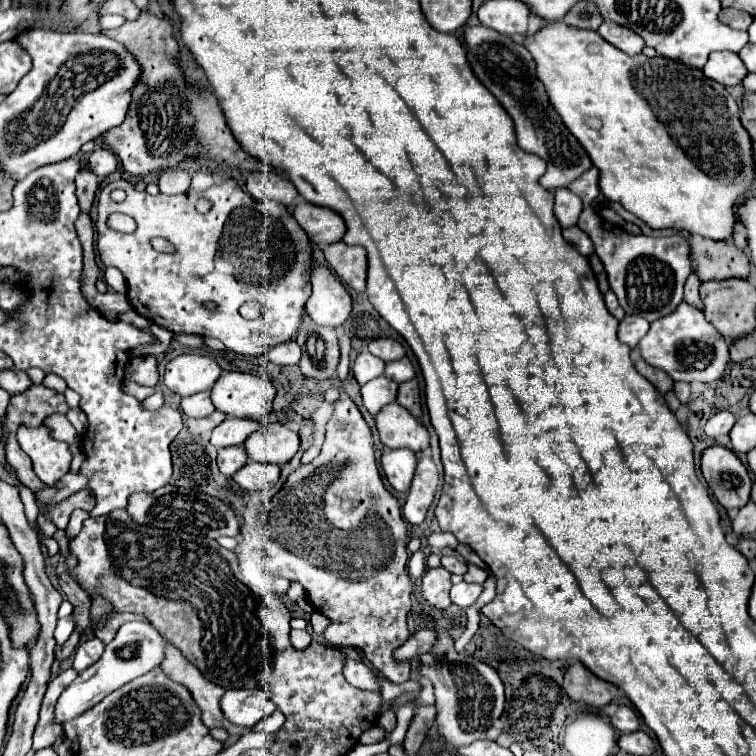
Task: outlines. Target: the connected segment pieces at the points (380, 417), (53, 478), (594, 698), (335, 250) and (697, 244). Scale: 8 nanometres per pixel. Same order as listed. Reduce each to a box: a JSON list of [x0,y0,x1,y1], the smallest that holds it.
[[376,403,430,453],[18,425,72,487],[564,663,616,707],[324,243,368,293],[690,235,750,281]]

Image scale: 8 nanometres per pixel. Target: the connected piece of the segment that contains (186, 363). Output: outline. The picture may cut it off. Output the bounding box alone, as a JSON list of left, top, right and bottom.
[164,355,220,397]

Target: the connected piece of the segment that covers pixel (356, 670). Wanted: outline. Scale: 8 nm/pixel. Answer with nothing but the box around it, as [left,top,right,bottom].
[344,657,378,691]

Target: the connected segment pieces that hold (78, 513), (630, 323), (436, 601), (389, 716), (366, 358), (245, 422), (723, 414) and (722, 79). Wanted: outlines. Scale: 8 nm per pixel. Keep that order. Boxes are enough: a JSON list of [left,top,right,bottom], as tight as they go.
[[66,509,88,539],[618,315,650,347],[422,567,452,609],[378,709,396,735],[352,351,384,385],[210,417,260,449],[704,411,736,439],[704,51,748,87]]

